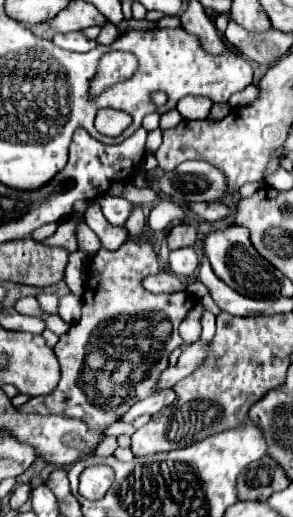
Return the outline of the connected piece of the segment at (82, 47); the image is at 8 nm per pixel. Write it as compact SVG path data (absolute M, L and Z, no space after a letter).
M77 31L77 33L57 33L51 41L57 47L61 47L61 49L79 51L79 53L87 53L87 51L91 51L91 49L97 47L97 43L91 41L91 39L87 39L81 31Z

